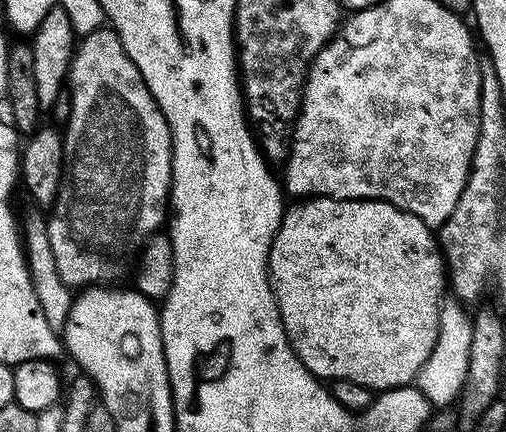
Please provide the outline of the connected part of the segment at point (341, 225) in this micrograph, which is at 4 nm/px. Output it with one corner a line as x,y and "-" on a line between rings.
318,196
290,203
286,207
279,230
273,235
273,245
269,247
269,289
277,303
283,330
310,374
325,382
350,380
374,390
404,388
416,381
423,362
427,362
427,358
431,358
431,350
435,350
435,338
439,334
439,310
447,292
447,269
434,229
415,218
415,214
399,210
382,200
332,200

